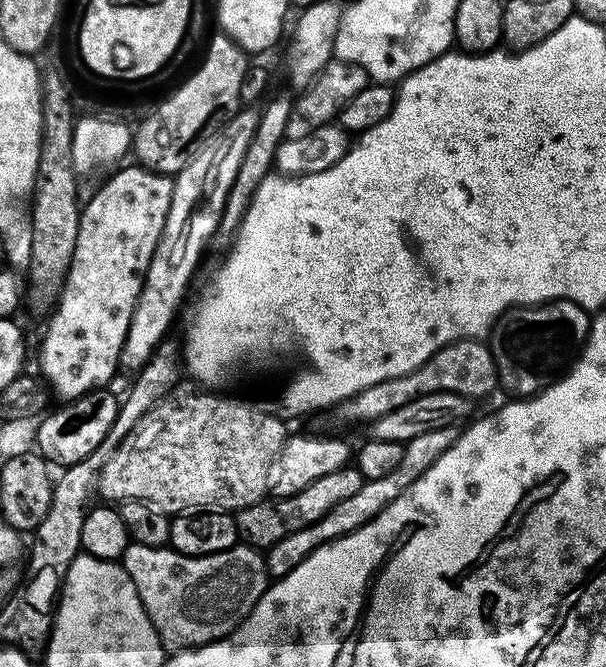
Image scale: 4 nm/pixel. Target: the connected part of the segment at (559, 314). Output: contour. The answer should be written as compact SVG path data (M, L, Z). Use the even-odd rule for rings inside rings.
M549 300L546 304L513 306L492 325L490 347L496 363L496 374L501 389L505 388L516 398L527 398L548 387L565 370L576 363L578 353L588 339L590 316L584 307L573 300Z

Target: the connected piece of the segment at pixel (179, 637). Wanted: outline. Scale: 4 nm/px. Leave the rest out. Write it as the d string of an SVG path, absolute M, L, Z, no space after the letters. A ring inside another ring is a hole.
M132 542L124 551L122 567L125 574L134 582L138 598L161 641L169 649L183 650L224 639L258 603L266 591L266 569L263 559L256 555L258 552L255 547L237 546L209 556L183 556L170 546L151 548Z

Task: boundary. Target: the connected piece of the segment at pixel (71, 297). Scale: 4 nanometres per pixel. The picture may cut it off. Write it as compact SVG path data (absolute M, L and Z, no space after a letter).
M121 167L80 208L77 245L74 246L72 264L55 309L47 321L48 330L40 344L40 372L51 395L60 402L71 402L86 396L93 390L103 389L121 371L120 355L130 330L142 294L147 270L158 246L163 227L171 206L173 177L163 172L152 172L149 168Z

